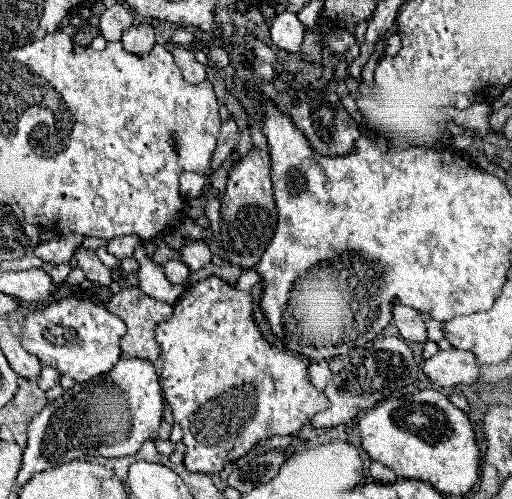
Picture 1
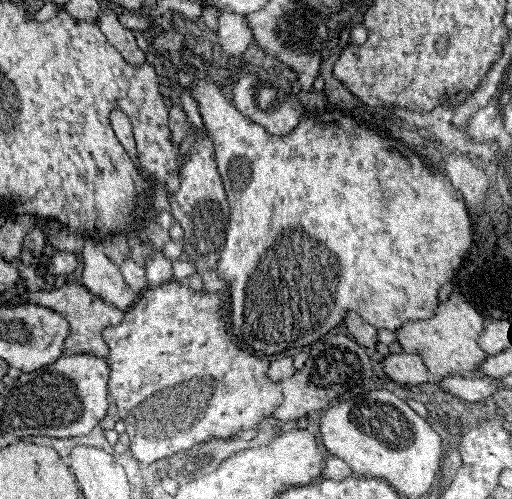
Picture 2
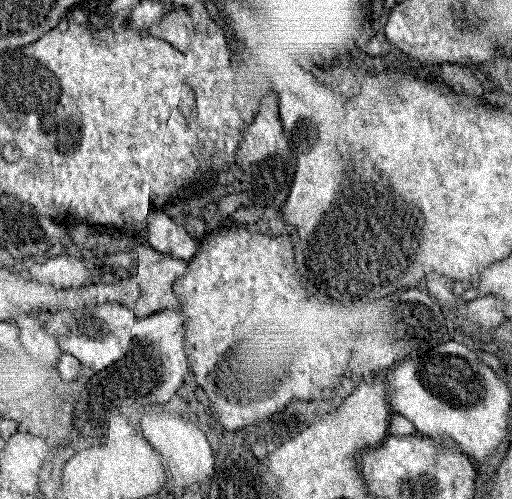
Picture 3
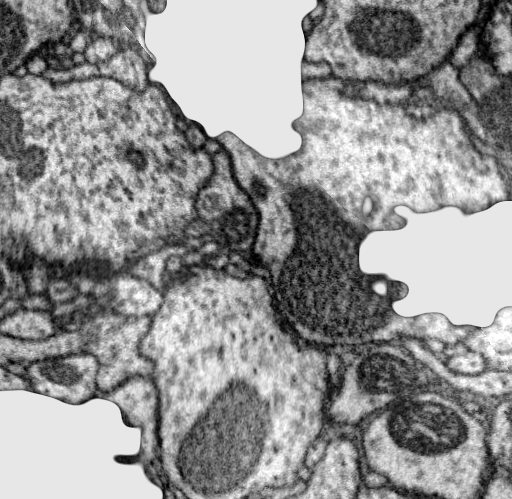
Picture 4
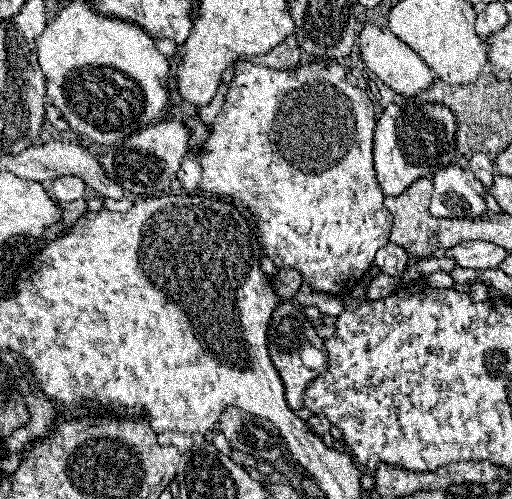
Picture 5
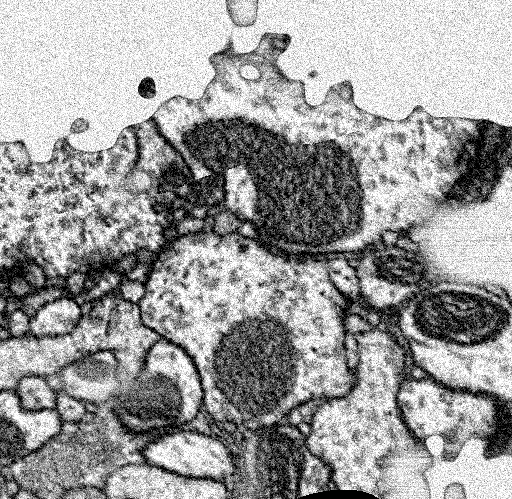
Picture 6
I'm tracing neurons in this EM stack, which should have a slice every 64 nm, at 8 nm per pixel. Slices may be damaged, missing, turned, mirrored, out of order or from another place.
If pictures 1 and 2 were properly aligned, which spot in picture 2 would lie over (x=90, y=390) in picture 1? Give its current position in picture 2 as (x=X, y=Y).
(x=36, y=381)

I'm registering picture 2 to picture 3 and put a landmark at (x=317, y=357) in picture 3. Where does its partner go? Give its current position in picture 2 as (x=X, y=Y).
(x=245, y=401)

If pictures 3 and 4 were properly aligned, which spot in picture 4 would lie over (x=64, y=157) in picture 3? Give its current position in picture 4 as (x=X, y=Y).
(x=25, y=179)

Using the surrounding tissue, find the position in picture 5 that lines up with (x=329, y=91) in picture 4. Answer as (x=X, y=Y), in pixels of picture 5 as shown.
(x=161, y=412)

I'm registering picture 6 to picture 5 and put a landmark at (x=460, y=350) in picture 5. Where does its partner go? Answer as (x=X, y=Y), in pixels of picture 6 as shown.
(x=6, y=222)

